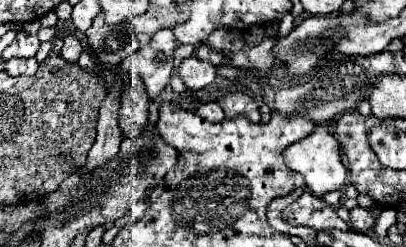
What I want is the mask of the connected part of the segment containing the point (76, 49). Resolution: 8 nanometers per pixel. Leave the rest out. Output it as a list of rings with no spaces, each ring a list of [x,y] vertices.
[[[69,35],[64,39],[64,53],[61,56],[68,62],[77,63],[82,52],[82,46],[78,39]]]

